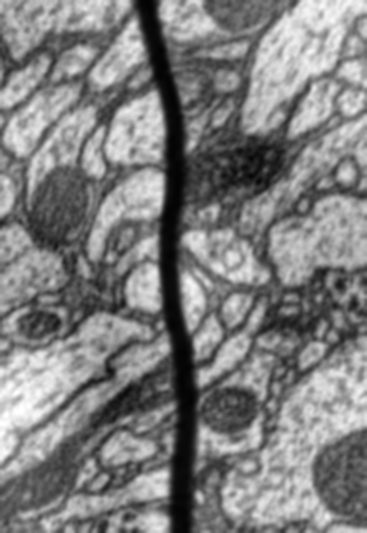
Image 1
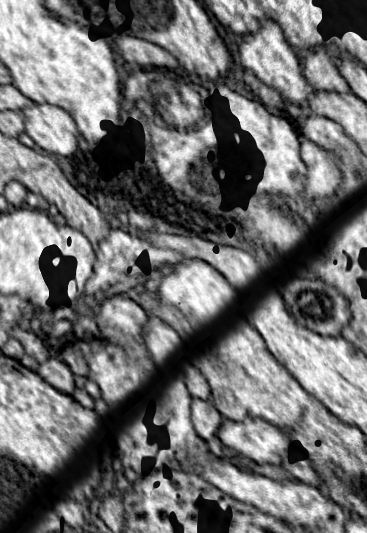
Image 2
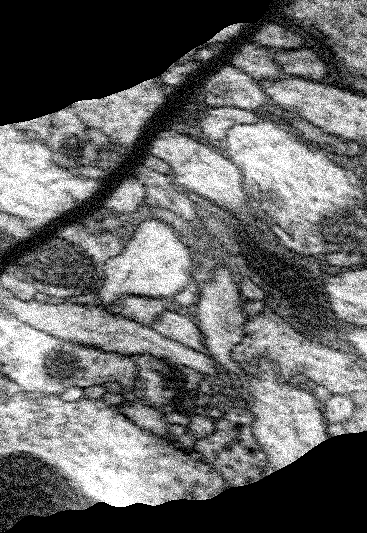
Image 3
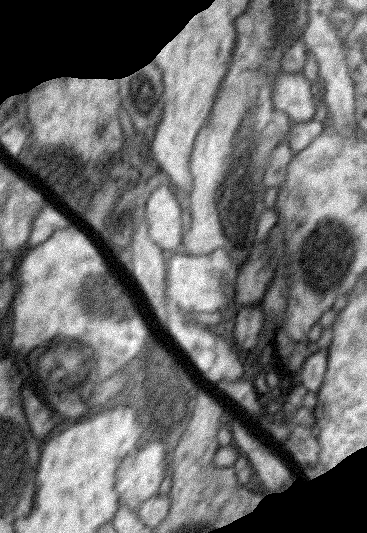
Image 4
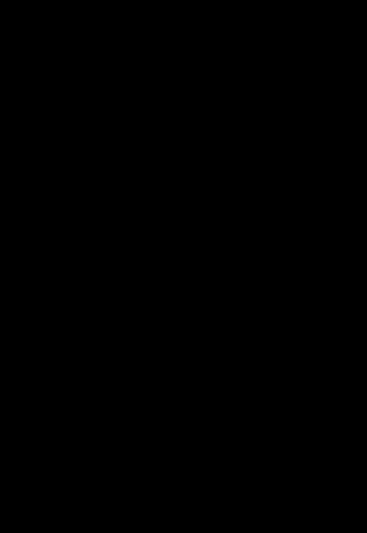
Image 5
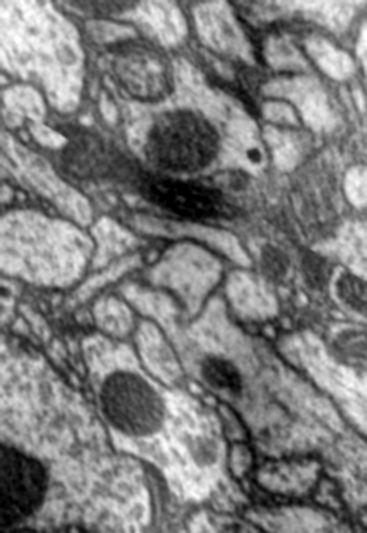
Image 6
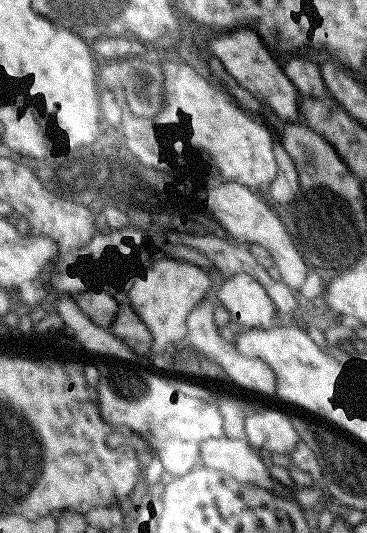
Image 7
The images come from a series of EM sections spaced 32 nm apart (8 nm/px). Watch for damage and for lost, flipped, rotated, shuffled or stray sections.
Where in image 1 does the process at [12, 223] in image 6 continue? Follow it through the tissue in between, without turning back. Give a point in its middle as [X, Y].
[340, 232]

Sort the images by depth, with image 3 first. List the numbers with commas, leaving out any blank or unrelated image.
3, 7, 1, 4, 2, 6

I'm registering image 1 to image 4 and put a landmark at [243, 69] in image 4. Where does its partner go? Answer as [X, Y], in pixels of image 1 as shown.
[68, 419]

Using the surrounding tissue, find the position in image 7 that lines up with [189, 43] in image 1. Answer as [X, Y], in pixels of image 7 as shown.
[144, 40]

